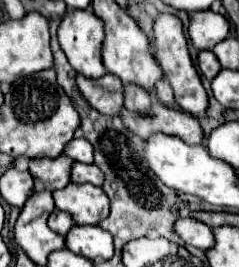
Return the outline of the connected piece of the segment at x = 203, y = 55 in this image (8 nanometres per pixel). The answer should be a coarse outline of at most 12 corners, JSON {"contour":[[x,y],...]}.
{"contour":[[200,51],[198,67],[206,79],[222,69],[212,51]]}

